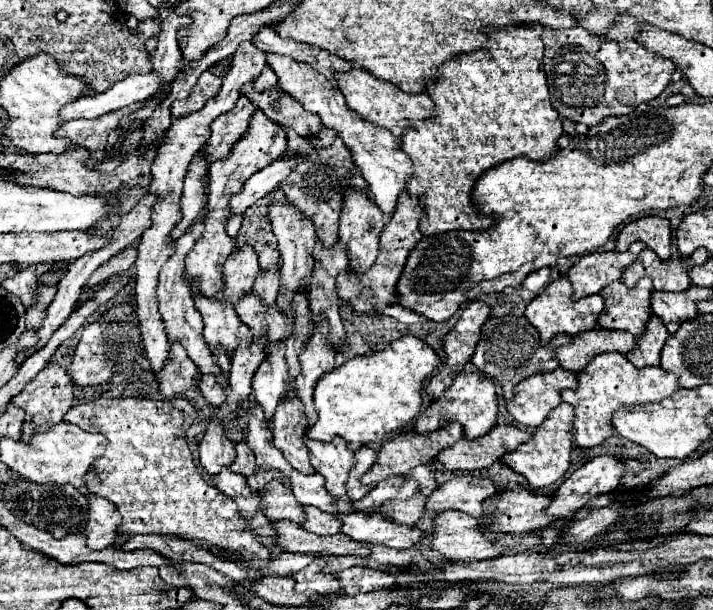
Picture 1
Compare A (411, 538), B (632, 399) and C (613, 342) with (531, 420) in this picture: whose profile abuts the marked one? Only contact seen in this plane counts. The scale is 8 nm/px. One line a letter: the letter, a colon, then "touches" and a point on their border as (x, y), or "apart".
A: apart
B: touches (570, 389)
C: touches (568, 371)

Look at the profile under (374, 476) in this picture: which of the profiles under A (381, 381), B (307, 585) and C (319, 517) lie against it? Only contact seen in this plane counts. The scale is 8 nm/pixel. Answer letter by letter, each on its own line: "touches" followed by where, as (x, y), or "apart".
A: touches (392, 435)
B: apart
C: apart

